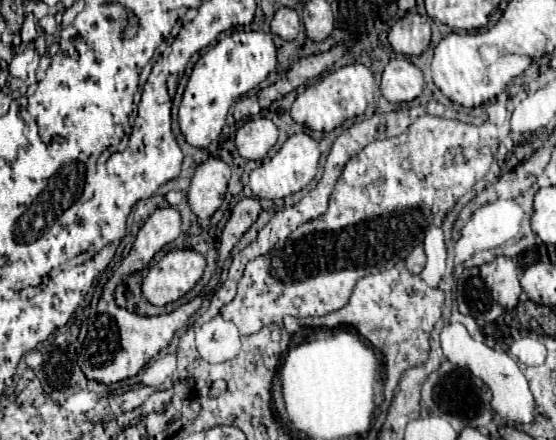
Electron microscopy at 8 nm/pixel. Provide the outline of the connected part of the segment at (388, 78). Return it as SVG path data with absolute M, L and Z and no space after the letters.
M390 59L382 73L382 95L390 103L406 103L414 101L422 95L426 83L422 71L412 65L408 59Z

